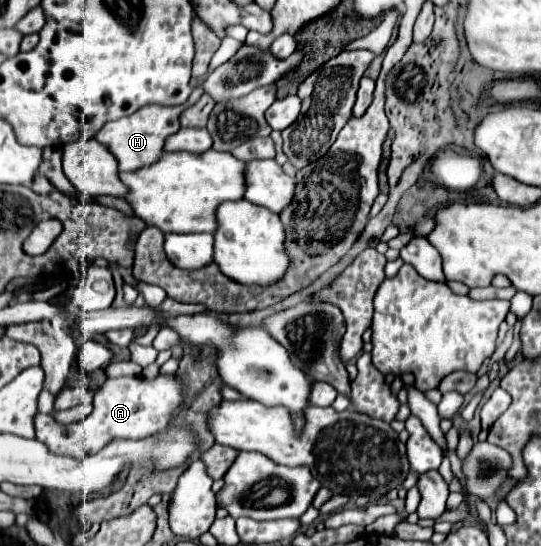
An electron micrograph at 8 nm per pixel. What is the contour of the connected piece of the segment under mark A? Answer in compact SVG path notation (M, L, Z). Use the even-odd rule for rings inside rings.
M158 376L154 380L146 378L114 378L106 380L100 392L94 396L94 412L86 416L82 422L76 424L58 424L52 416L36 414L34 416L34 430L36 438L48 446L50 452L56 456L76 456L84 458L86 454L98 452L104 444L112 440L140 440L148 438L160 430L164 430L170 420L174 408L182 404L182 382L174 376Z

